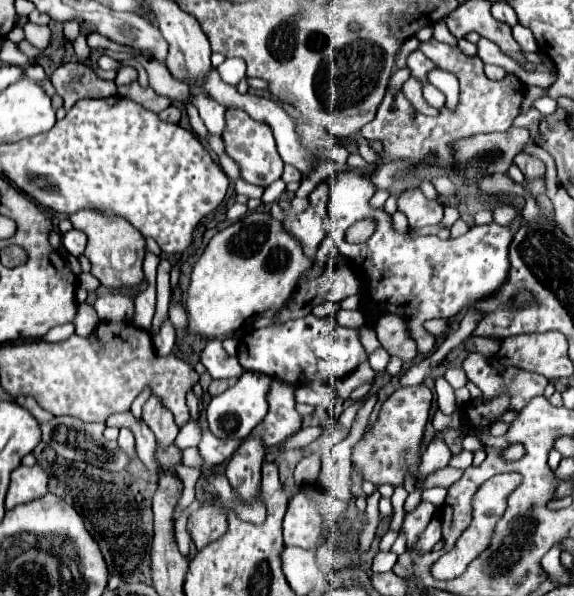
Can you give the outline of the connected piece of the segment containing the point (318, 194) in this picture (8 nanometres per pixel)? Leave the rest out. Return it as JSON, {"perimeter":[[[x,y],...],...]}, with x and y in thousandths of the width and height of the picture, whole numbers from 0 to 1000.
{"perimeter":[[[571,302],[557,305],[540,326],[537,352],[530,352],[519,362],[498,362],[481,339],[470,349],[474,366],[491,372],[491,383],[523,406],[537,433],[551,430],[551,419],[557,416],[557,409],[582,379],[578,366],[571,366],[571,319],[575,305]]]}

